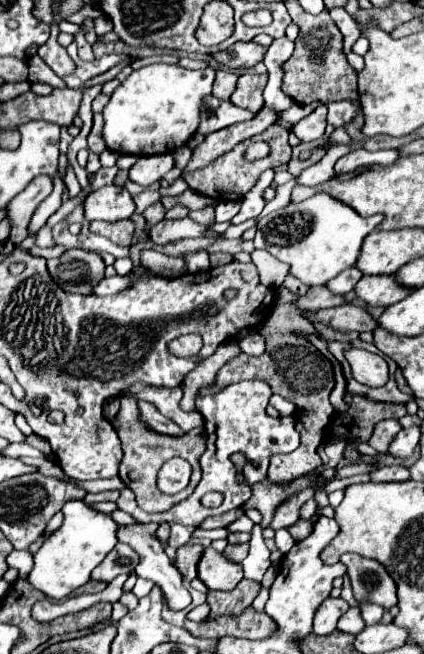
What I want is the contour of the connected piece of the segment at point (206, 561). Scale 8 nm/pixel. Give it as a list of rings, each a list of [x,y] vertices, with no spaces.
[[[204,548],[198,562],[198,578],[210,590],[232,590],[242,580],[242,566],[226,560],[214,548]]]

